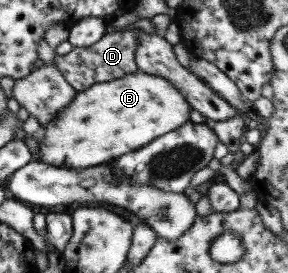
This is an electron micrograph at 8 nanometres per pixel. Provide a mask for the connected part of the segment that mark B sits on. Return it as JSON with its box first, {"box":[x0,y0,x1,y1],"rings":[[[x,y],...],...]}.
{"box":[33,69,191,172],"rings":[[[136,69],[133,74],[127,74],[123,78],[94,82],[83,91],[76,92],[69,104],[55,113],[55,119],[43,125],[36,135],[37,156],[33,160],[55,168],[71,168],[77,172],[81,168],[107,164],[118,156],[144,147],[157,136],[164,135],[180,127],[185,121],[189,121],[189,109],[191,106],[187,104],[185,96],[181,96],[181,92],[173,88],[169,80],[157,74],[153,75]]]}

